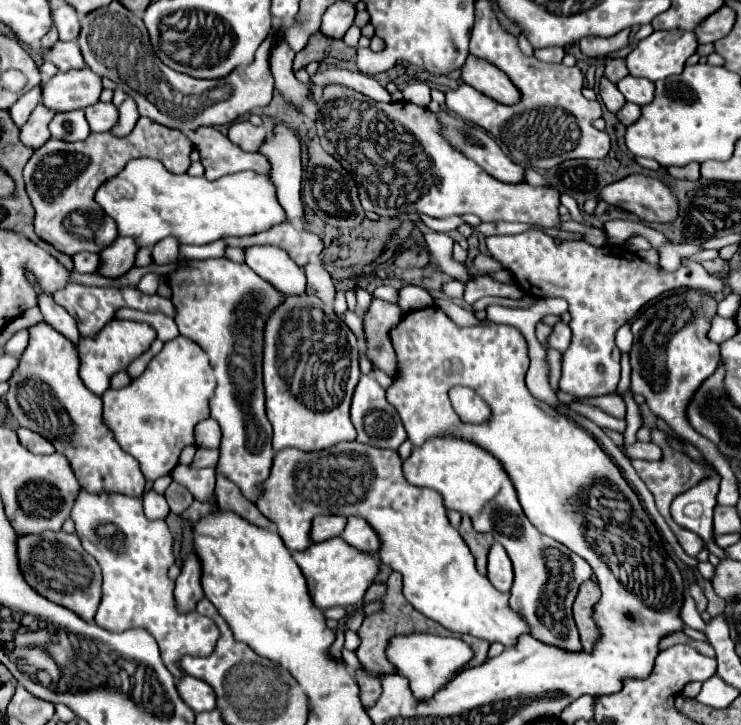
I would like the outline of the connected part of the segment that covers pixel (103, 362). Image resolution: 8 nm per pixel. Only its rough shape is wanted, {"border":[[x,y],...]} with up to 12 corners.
{"border":[[112,320],[80,336],[80,378],[102,396],[156,338],[144,322]]}

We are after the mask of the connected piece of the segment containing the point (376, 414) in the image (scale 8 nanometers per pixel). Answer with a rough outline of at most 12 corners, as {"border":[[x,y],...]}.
{"border":[[362,376],[350,414],[358,442],[398,450],[406,440],[384,388]]}

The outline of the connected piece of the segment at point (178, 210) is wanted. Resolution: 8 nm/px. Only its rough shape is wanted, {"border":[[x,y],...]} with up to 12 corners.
{"border":[[132,160],[94,202],[118,236],[208,244],[286,220],[256,172],[214,182]]}

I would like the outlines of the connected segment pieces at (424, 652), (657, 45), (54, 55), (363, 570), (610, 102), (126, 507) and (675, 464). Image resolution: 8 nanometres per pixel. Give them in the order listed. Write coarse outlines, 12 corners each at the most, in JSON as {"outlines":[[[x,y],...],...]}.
{"outlines":[[[398,636],[388,658],[426,700],[466,666],[460,638]],[[686,30],[652,32],[626,56],[652,82],[684,70],[696,52]],[[56,42],[42,54],[60,72],[82,68],[76,42]],[[342,538],[292,552],[312,604],[356,606],[378,556]],[[606,78],[600,82],[600,98],[612,114],[626,104],[624,96]],[[82,490],[72,520],[104,576],[94,616],[148,630],[174,678],[220,638],[174,608],[172,534],[142,498]],[[650,430],[662,448],[658,462],[632,460],[668,522],[670,502],[714,474],[670,446],[670,436]]]}

